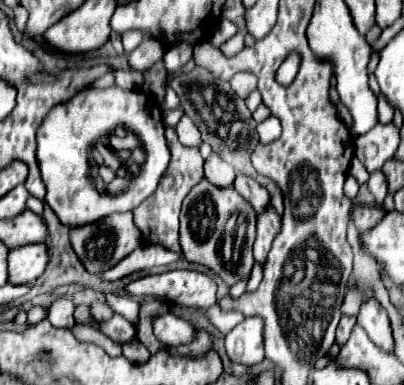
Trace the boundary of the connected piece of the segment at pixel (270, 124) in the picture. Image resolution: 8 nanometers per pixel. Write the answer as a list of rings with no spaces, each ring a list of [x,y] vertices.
[[[273,116],[267,118],[265,122],[261,122],[261,124],[257,126],[257,132],[259,132],[259,136],[261,136],[261,142],[273,142],[273,140],[277,140],[277,138],[279,138],[279,132],[281,132],[279,120],[275,120]]]

